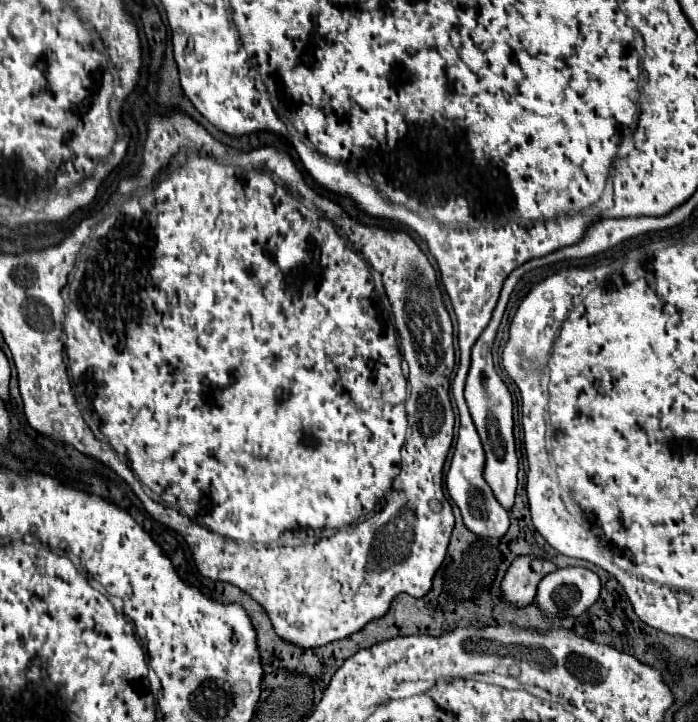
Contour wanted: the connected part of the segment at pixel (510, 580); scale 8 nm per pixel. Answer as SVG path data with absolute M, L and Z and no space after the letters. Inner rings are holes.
M530 554L518 556L502 582L504 598L516 606L528 606L536 596L540 580L554 570L556 566L550 560L542 560Z

